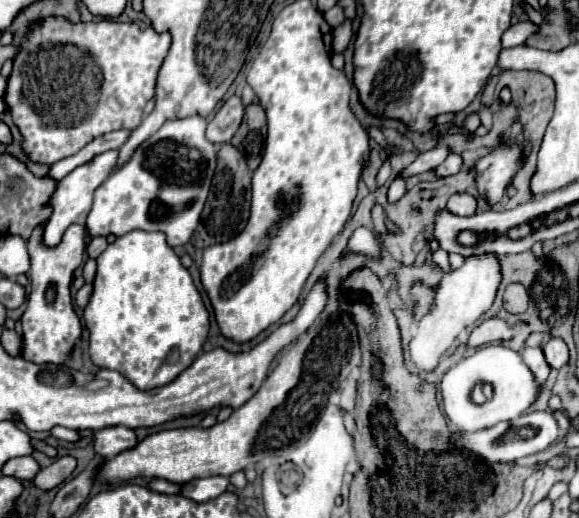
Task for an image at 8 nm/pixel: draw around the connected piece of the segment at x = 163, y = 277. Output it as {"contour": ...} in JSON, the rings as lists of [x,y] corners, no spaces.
{"contour":[[[130,232],[128,236],[120,236],[116,238],[116,242],[108,244],[108,248],[98,256],[98,272],[94,278],[94,292],[92,298],[84,310],[84,320],[86,320],[86,328],[90,332],[90,358],[96,366],[100,368],[110,368],[110,370],[118,370],[120,374],[128,376],[128,380],[134,382],[136,388],[140,390],[150,390],[162,384],[168,384],[170,380],[174,380],[192,360],[194,356],[202,350],[202,344],[208,336],[208,328],[210,328],[210,320],[208,320],[208,310],[204,308],[204,302],[196,290],[196,286],[192,284],[192,276],[190,272],[180,264],[180,258],[174,254],[172,248],[168,248],[166,244],[166,236],[162,232]]]}

